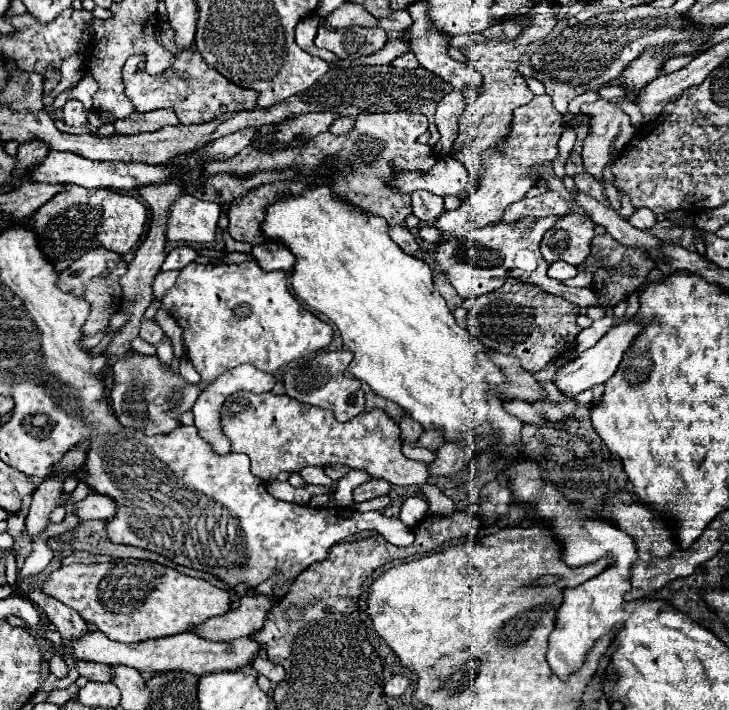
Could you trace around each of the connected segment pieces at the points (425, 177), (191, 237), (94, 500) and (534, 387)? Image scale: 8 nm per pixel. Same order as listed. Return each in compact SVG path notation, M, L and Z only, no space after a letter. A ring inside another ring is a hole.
M444 156L438 158L436 166L428 172L398 170L392 176L390 186L404 194L412 194L414 190L428 190L438 196L458 196L462 190L468 188L468 172L458 160L454 160L452 156Z
M182 194L170 208L166 236L168 240L208 244L216 236L220 206Z
M88 494L82 502L74 504L74 514L80 520L110 520L116 512L114 502L102 494Z
M488 350L488 356L492 356L492 362L496 362L496 366L500 366L502 374L506 376L506 384L508 384L508 398L520 398L526 402L538 402L542 400L546 394L540 388L538 380L534 378L534 374L526 372L520 366L520 360L508 354L500 354L500 352L492 352Z

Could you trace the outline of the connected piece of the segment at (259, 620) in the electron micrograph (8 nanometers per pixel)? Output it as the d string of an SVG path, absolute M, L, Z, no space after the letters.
M244 596L240 598L240 604L228 610L224 616L210 618L208 622L194 626L188 632L194 632L200 638L212 642L230 642L240 636L250 636L264 626L264 618L270 606L274 606L274 600L268 600L266 596Z

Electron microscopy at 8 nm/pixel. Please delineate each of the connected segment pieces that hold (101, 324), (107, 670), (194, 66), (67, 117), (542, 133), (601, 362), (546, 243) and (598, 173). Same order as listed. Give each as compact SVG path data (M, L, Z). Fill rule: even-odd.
M92 248L84 256L80 256L76 262L72 262L64 272L60 272L60 290L72 292L76 296L84 296L92 310L88 314L88 320L84 324L84 336L94 336L100 328L106 328L110 322L110 316L120 310L122 306L122 288L120 278L126 272L128 264L124 256L106 250L106 248Z
M76 662L76 668L80 676L86 676L92 682L112 682L114 670L106 664L94 664L94 662Z
M160 24L158 30L158 42L174 52L172 70L168 70L160 78L152 78L146 72L138 70L138 64L144 62L144 56L130 56L122 68L124 74L124 86L126 96L132 100L136 112L150 112L156 108L174 108L178 120L182 124L202 124L210 122L216 116L222 116L226 112L240 112L240 110L252 110L256 106L258 92L240 88L232 82L228 82L214 66L208 66L200 52L192 46L188 50L182 50L174 44L174 30L168 24Z
M70 100L70 102L64 104L64 122L66 122L68 126L76 126L76 128L86 126L86 124L88 124L86 116L88 116L88 112L84 110L82 102Z
M546 94L534 96L530 104L516 108L510 136L502 140L500 148L486 150L482 154L484 176L478 192L464 204L460 204L456 210L440 214L436 228L442 232L442 240L438 244L444 244L452 238L464 238L464 234L470 234L472 230L500 222L504 210L510 204L522 200L526 192L532 186L536 186L536 180L542 174L540 166L550 166L552 160L558 156L558 140L560 140L560 114L552 106L550 96Z
M632 320L612 326L612 328L600 338L600 342L598 342L596 346L588 348L588 350L582 352L578 358L574 358L574 360L566 362L562 368L558 368L558 372L556 372L556 376L554 376L552 382L554 382L554 384L558 386L558 390L560 390L562 394L566 394L566 396L576 396L576 394L580 394L580 392L584 392L584 390L588 390L588 388L592 388L592 386L596 386L596 384L604 384L604 382L616 372L616 368L618 368L618 364L620 364L626 348L632 344L632 340L636 338L638 332L640 332L640 324L638 324L638 322L632 322Z
M570 212L562 216L555 225L544 234L542 244L540 244L540 252L544 256L544 260L548 264L552 262L568 262L572 266L578 266L586 260L586 256L590 254L590 242L595 236L595 224L586 215Z
M598 98L596 102L590 102L590 104L584 104L580 108L582 114L590 114L590 132L582 144L582 162L584 162L584 168L588 174L592 174L596 180L602 180L602 174L604 174L604 168L618 158L618 154L622 152L622 148L630 142L630 138L634 136L636 128L632 128L630 124L630 118L620 110L616 108L614 104Z

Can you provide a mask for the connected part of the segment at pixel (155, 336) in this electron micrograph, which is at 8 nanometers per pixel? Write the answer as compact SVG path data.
M144 320L142 326L140 326L140 338L152 346L156 346L160 340L164 340L164 332L160 326L156 326L156 322L150 322L150 320Z

